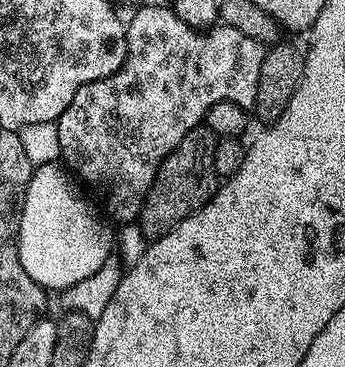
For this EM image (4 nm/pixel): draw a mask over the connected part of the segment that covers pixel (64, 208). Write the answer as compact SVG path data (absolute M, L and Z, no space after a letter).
M52 161L33 169L24 195L17 240L19 261L26 274L50 292L64 291L90 278L111 259L113 225L77 185L75 175L63 163Z

